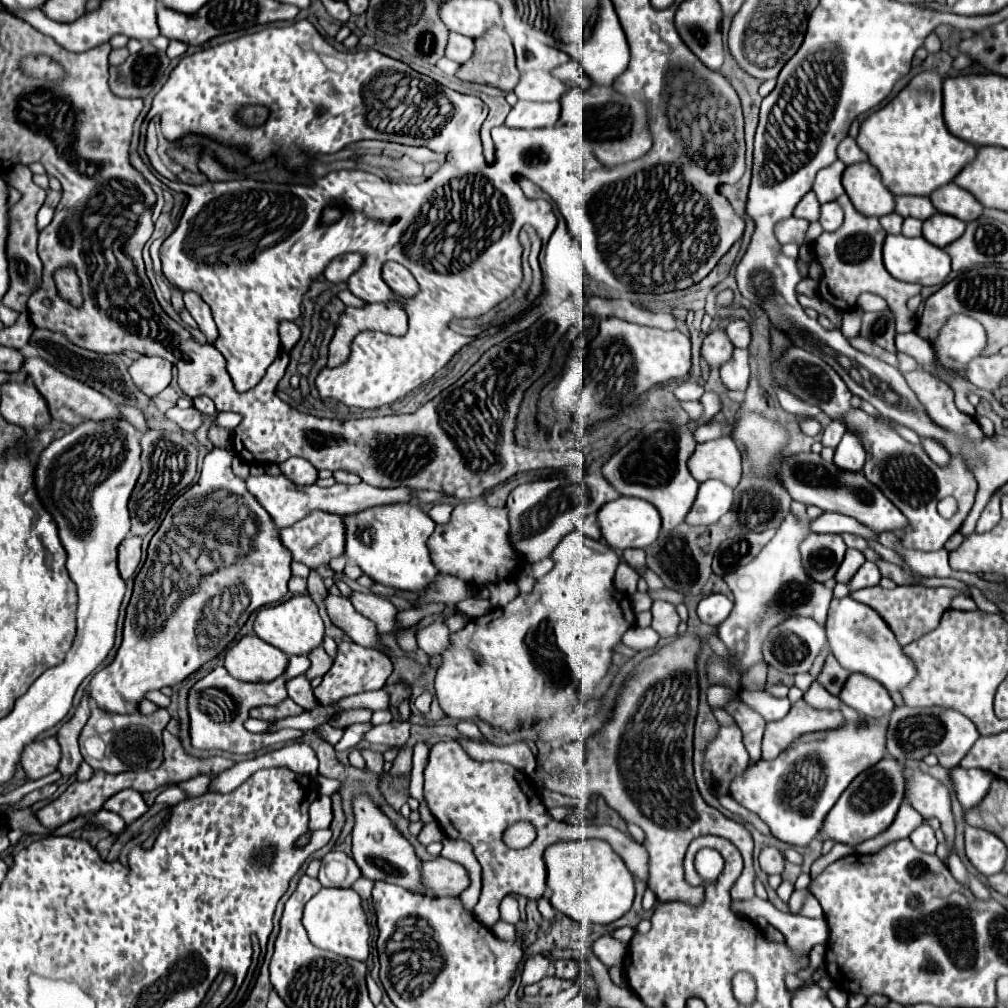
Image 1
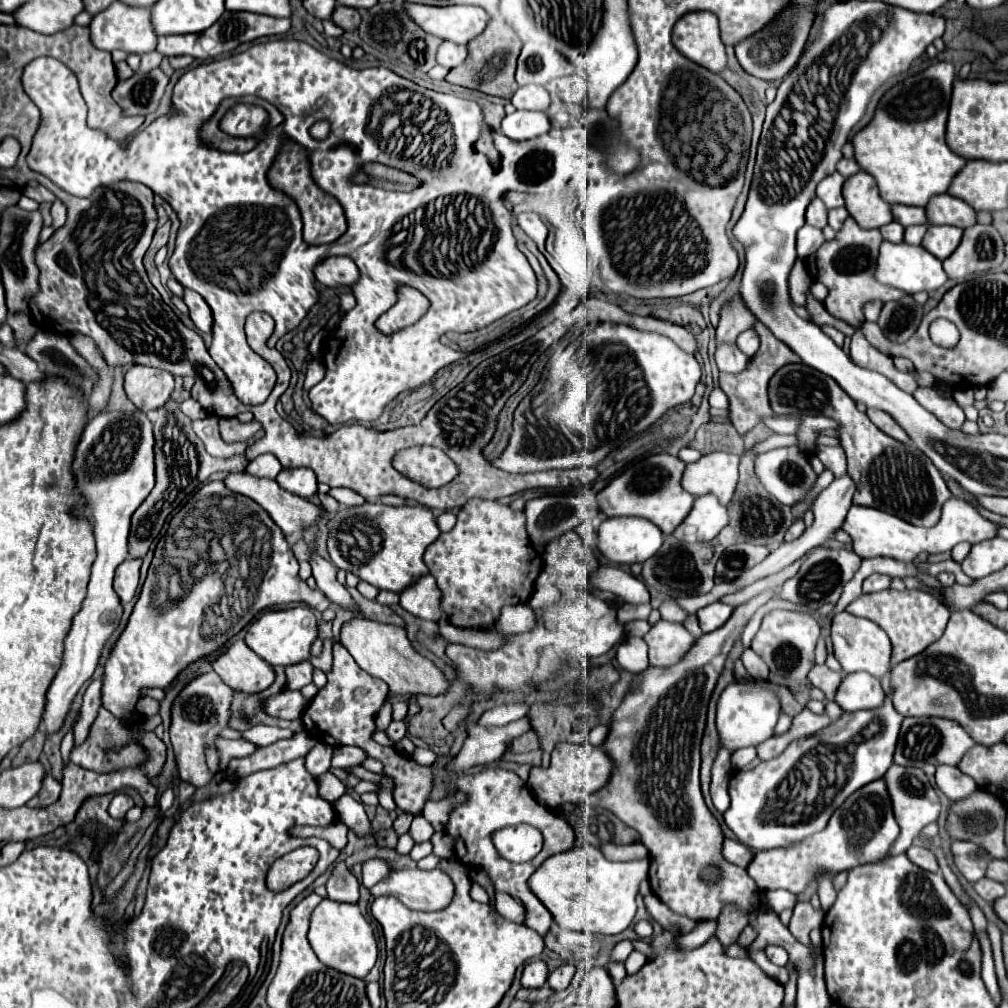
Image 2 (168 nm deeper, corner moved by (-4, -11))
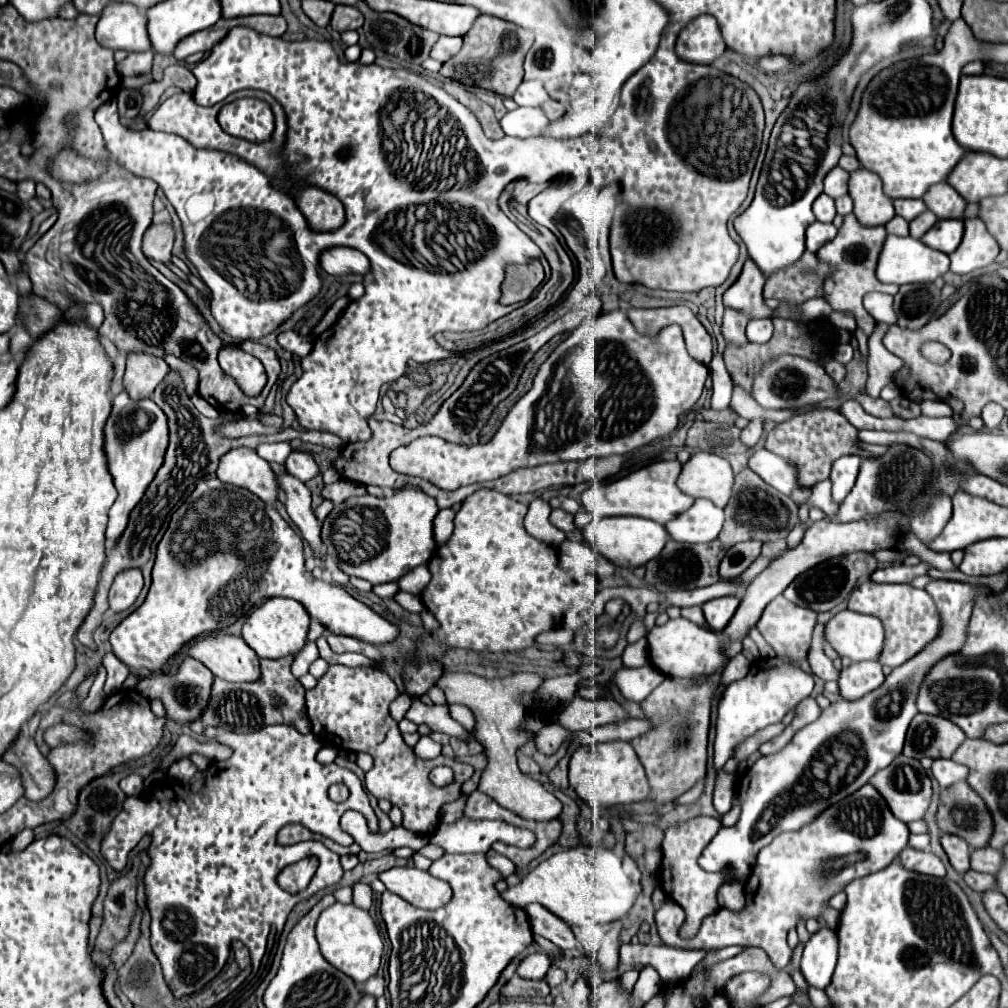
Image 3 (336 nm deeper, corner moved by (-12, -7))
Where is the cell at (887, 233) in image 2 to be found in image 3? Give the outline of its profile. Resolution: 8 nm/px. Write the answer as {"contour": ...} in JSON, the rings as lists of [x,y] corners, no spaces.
{"contour":[[[895,216],[885,224],[887,234],[897,234],[897,236],[909,236],[909,222],[903,220],[901,216]]]}

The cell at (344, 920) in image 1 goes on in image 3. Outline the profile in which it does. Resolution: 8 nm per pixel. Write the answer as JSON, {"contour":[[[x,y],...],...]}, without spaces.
{"contour":[[[335,902],[333,906],[321,912],[315,934],[323,958],[329,964],[333,964],[337,970],[351,976],[357,986],[363,986],[371,976],[377,974],[381,964],[381,954],[383,954],[383,942],[369,912],[357,908],[355,904]]]}

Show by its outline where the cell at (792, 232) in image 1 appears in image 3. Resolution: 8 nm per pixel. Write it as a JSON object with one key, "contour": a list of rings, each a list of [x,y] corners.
{"contour":[[[813,222],[807,228],[807,250],[817,252],[823,244],[833,240],[837,236],[837,228],[833,224],[823,224],[823,222]]]}

